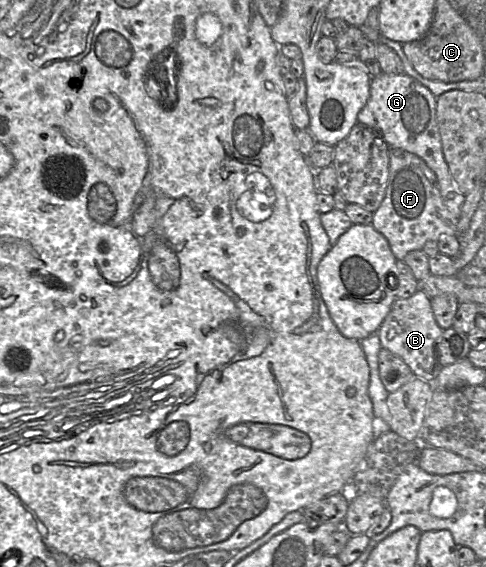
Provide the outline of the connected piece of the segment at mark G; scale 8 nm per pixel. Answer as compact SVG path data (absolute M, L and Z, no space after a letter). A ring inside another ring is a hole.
M381 72L371 78L370 96L358 113L358 122L377 130L389 147L401 148L423 159L436 175L445 206L459 219L466 195L460 192L443 156L436 100L428 88L406 73L394 75Z

